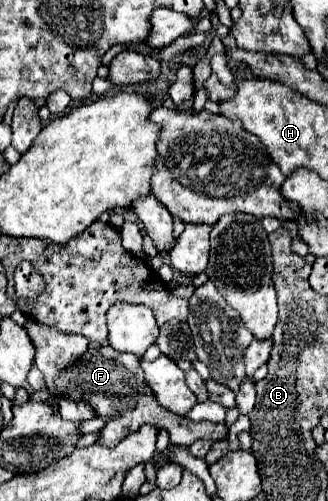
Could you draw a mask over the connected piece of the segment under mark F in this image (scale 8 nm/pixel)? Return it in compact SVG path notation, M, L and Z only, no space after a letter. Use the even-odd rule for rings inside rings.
M100 346L98 350L86 354L76 366L68 368L68 372L60 374L60 380L56 382L62 392L66 392L68 400L74 402L90 402L94 408L98 408L100 416L114 414L114 410L120 410L118 418L112 418L106 428L100 430L100 444L116 444L120 438L128 436L128 432L136 432L142 424L150 424L156 428L164 428L170 434L170 442L174 446L190 446L196 440L226 440L228 438L228 428L226 424L214 424L214 422L192 422L184 416L172 414L160 404L156 404L156 398L152 396L152 390L144 384L138 358L134 354L124 354L116 352L112 346ZM114 396L114 400L112 400Z

